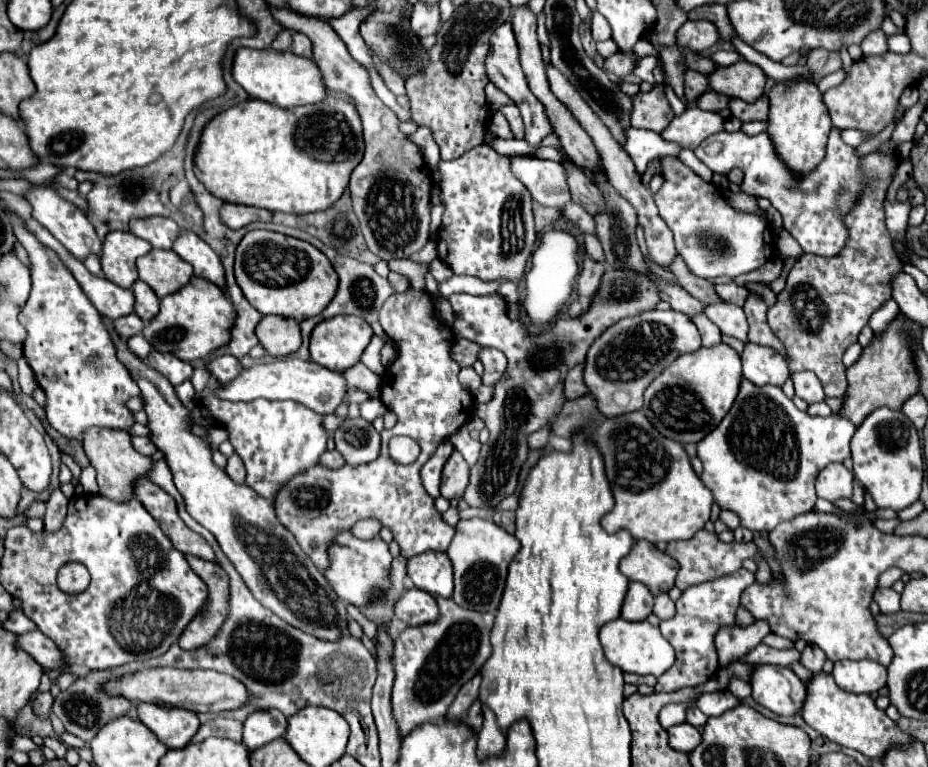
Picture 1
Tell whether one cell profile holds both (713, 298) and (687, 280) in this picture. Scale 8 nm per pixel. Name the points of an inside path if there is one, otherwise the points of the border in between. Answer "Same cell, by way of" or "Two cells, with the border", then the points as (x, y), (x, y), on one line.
Same cell, by way of (707, 298)

